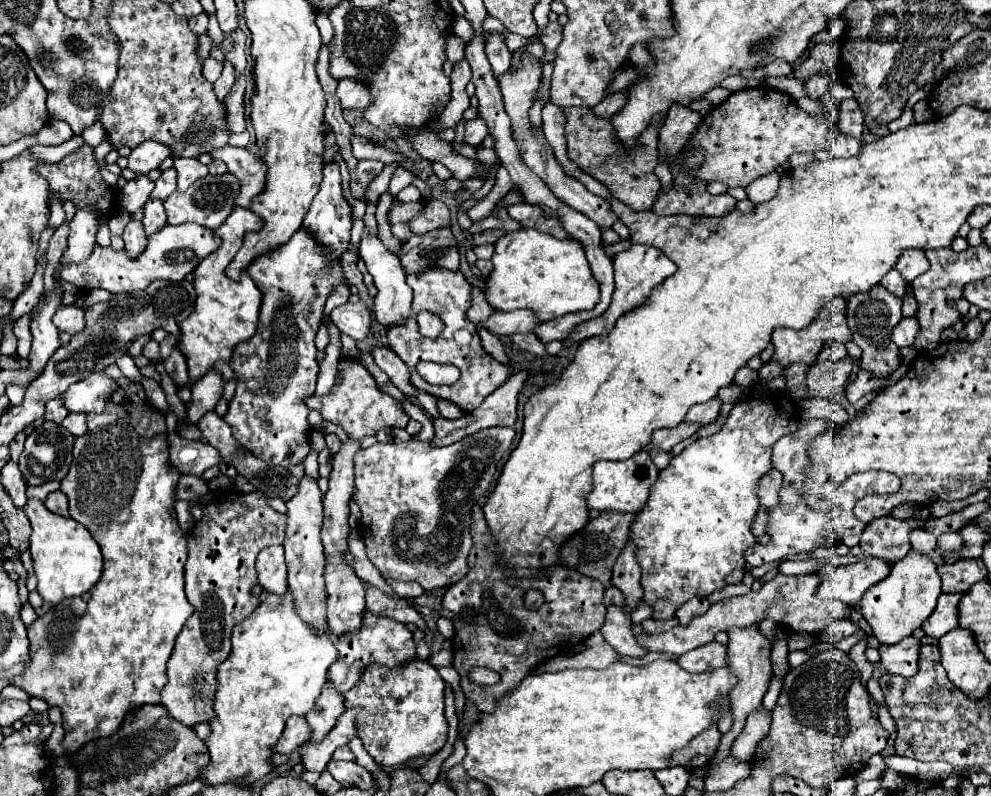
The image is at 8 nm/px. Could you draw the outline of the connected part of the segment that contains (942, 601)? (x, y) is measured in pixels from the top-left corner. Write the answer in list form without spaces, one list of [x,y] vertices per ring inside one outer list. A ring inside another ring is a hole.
[[[943,593],[943,595],[939,597],[935,611],[933,611],[931,617],[923,623],[925,635],[943,637],[947,631],[959,627],[957,607],[959,607],[961,595],[963,595],[963,593]]]

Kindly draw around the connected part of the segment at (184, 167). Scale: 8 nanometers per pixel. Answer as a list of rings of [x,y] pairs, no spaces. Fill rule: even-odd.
[[[175,159],[177,169],[177,191],[187,191],[197,179],[205,177],[209,171],[197,159]]]

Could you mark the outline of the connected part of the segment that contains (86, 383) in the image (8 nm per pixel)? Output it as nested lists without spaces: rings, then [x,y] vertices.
[[[91,373],[83,381],[73,383],[73,387],[67,387],[61,399],[69,411],[101,413],[115,389],[117,383],[111,377],[107,377],[105,373]]]

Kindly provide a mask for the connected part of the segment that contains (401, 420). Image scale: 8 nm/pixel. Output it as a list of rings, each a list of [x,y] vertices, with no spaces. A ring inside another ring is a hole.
[[[339,361],[339,371],[343,373],[343,383],[335,385],[329,395],[325,397],[309,397],[305,403],[309,409],[317,409],[325,421],[331,421],[335,425],[341,425],[347,435],[355,439],[363,439],[367,435],[377,435],[379,429],[385,427],[405,427],[409,421],[407,411],[403,409],[403,403],[393,399],[391,395],[383,393],[373,375],[359,363],[359,361]]]

